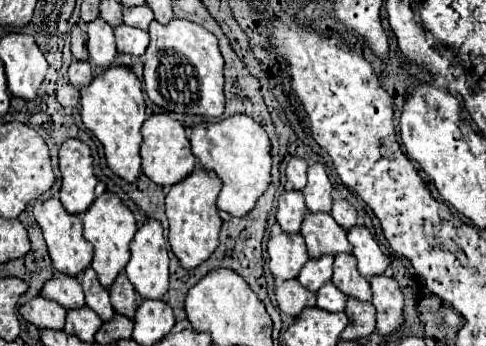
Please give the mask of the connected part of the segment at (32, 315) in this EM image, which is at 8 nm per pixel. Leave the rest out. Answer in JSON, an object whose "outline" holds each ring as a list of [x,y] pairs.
{"outline":[[[42,294],[22,304],[18,312],[22,314],[24,320],[32,322],[38,328],[56,328],[58,330],[64,326],[64,318],[66,318],[66,310],[56,300],[48,300]]]}

